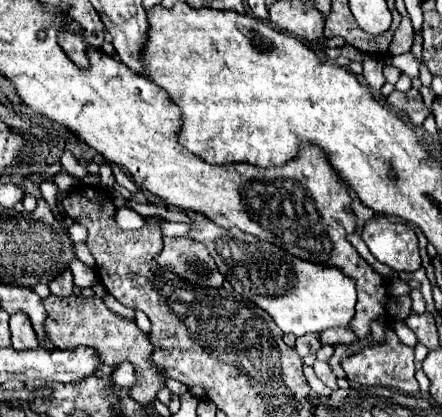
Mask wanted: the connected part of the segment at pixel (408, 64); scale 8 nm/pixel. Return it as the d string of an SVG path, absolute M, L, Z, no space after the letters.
M407 52L398 56L392 56L392 60L388 62L390 66L396 66L400 68L404 74L408 74L412 80L420 78L420 60L412 54L412 52Z

